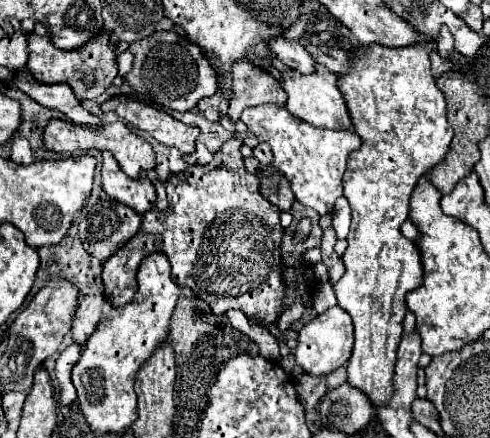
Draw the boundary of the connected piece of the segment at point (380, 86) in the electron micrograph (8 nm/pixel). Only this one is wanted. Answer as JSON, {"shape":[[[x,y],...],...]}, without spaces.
{"shape":[[[416,43],[410,47],[391,48],[373,44],[358,51],[358,59],[352,63],[348,75],[338,79],[340,91],[346,99],[356,133],[362,137],[362,147],[350,155],[348,171],[344,173],[344,195],[352,209],[352,225],[348,235],[348,249],[342,255],[346,273],[334,283],[336,299],[354,321],[354,351],[348,361],[348,385],[366,393],[374,407],[386,405],[392,397],[392,375],[396,363],[396,349],[402,339],[402,321],[406,317],[404,295],[422,285],[422,261],[420,249],[414,241],[406,239],[400,231],[408,219],[410,195],[418,179],[442,163],[450,141],[452,129],[446,119],[446,99],[436,86],[431,73],[430,52],[436,43]]]}

